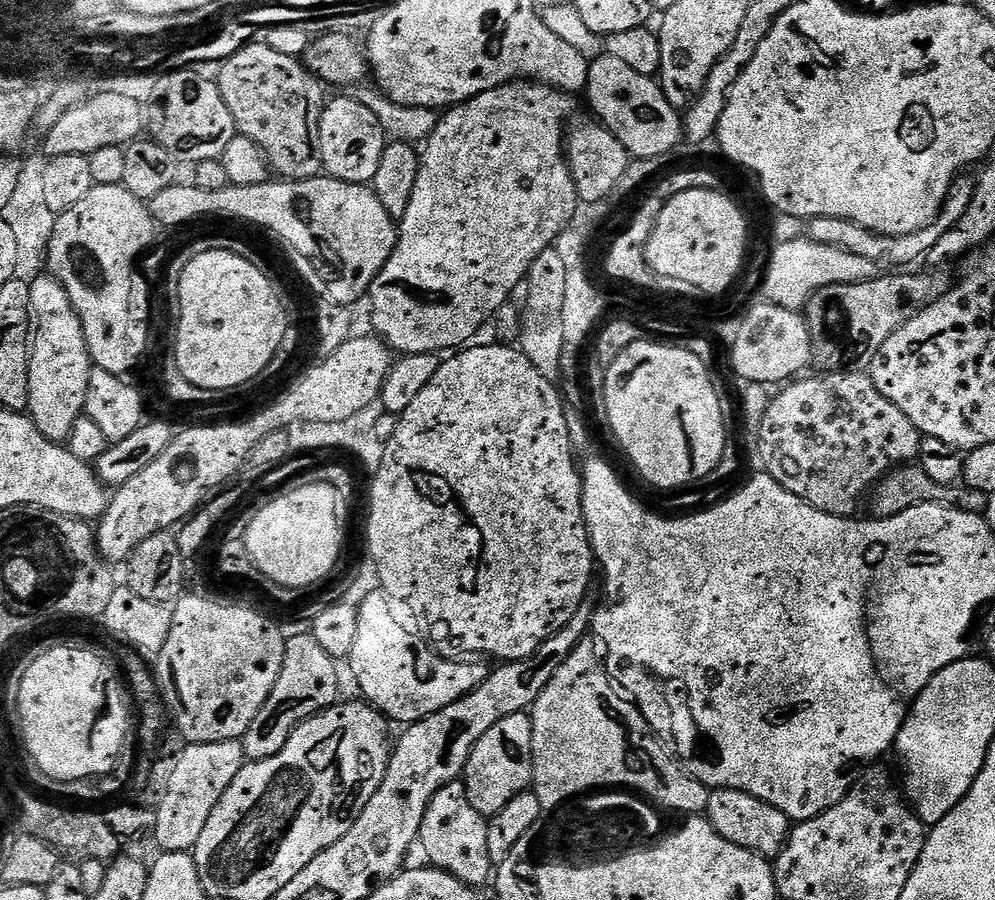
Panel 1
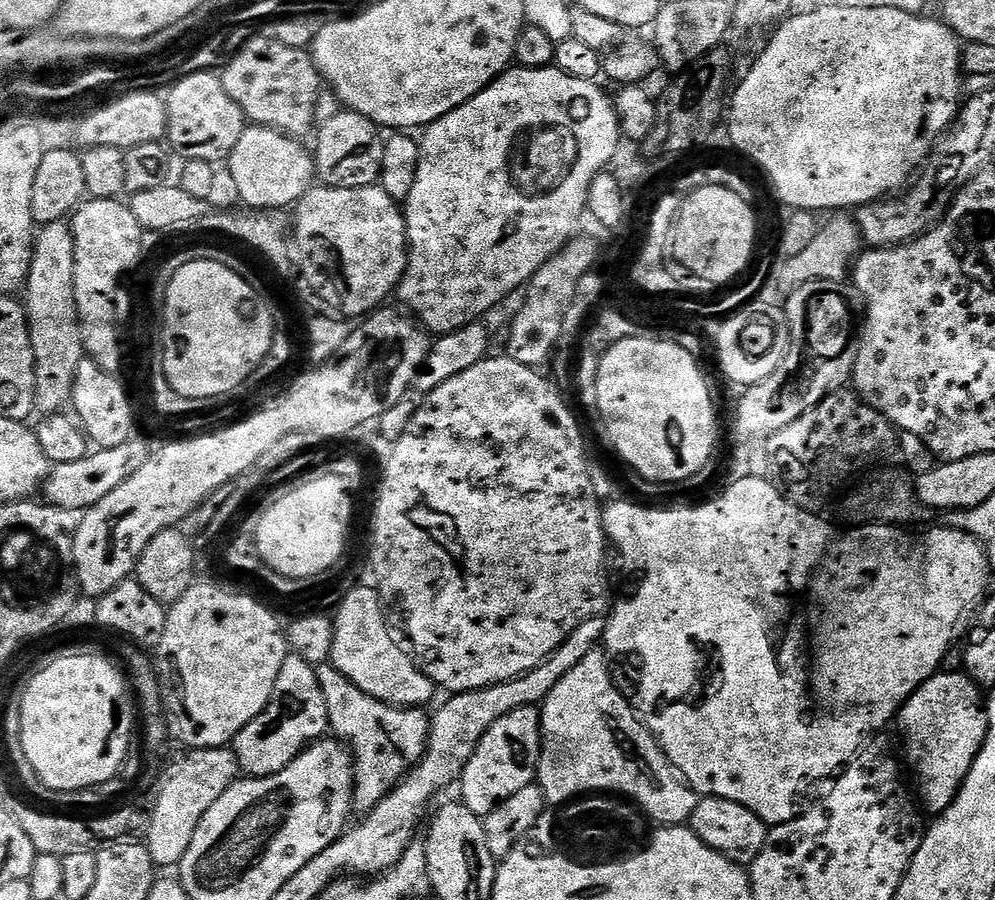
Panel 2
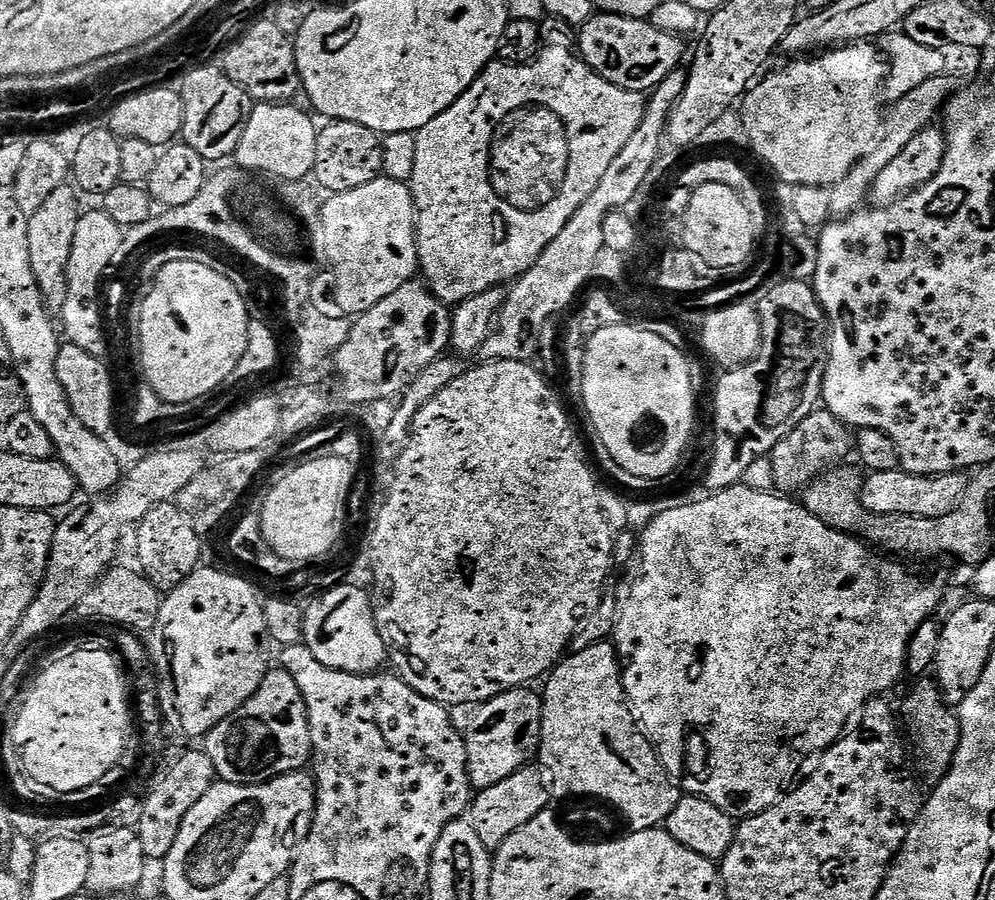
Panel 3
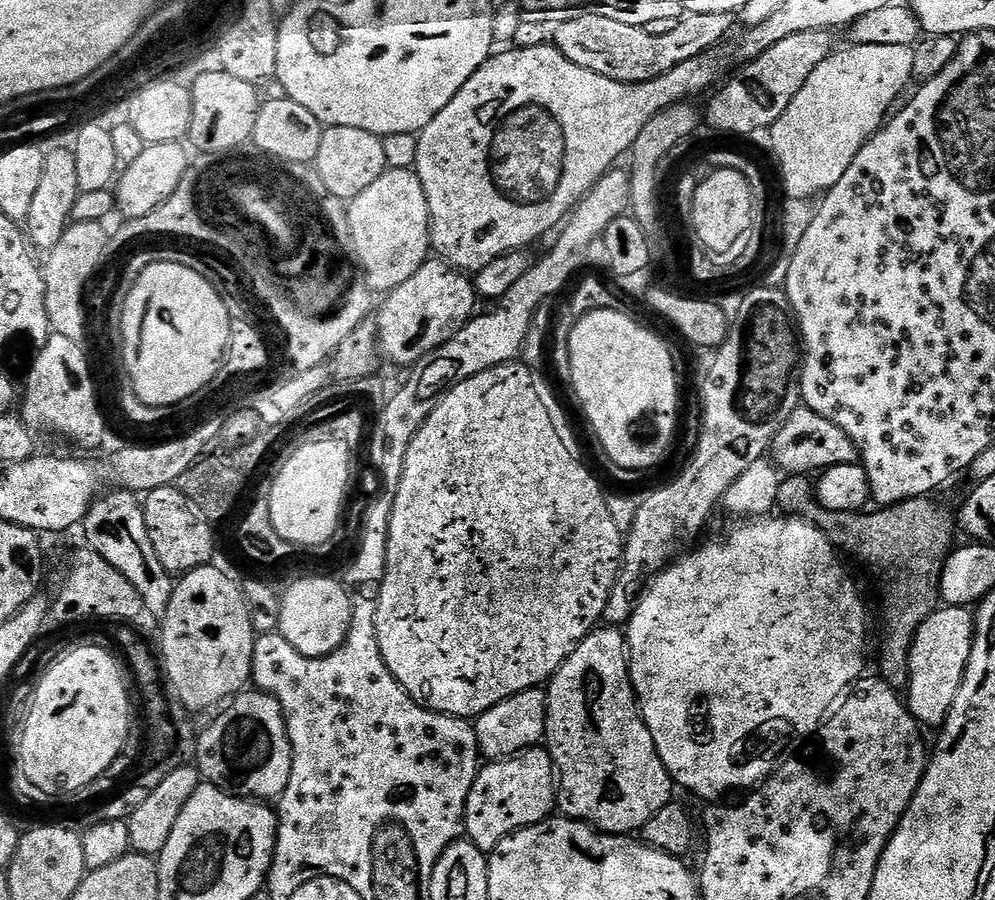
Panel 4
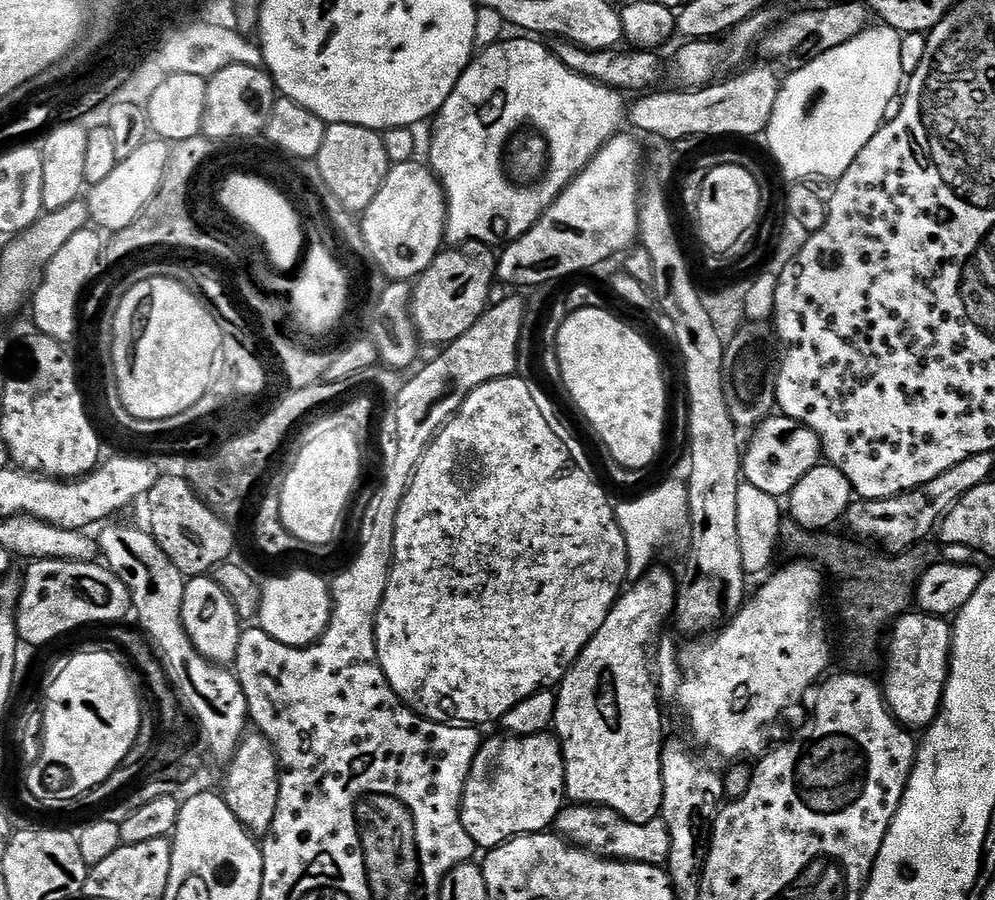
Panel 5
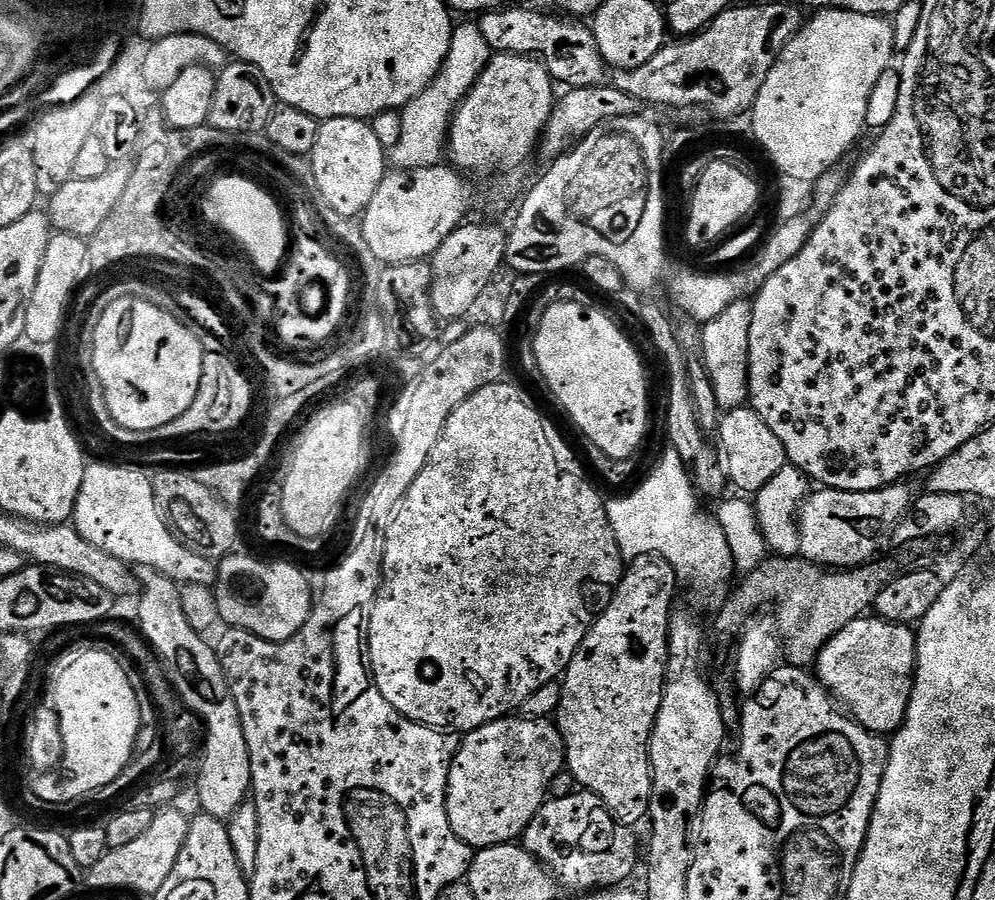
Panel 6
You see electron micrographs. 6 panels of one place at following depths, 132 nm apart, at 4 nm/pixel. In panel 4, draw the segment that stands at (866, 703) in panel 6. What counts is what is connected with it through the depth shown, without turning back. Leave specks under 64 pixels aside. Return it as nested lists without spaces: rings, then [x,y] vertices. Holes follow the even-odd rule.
[[[941,606],[936,609],[935,614],[926,618],[926,622],[922,622],[916,632],[910,650],[912,677],[908,679],[906,703],[916,723],[925,729],[939,729],[950,714],[954,698],[958,698],[966,666],[970,662],[970,650],[974,646],[975,637],[976,618],[971,607]]]

